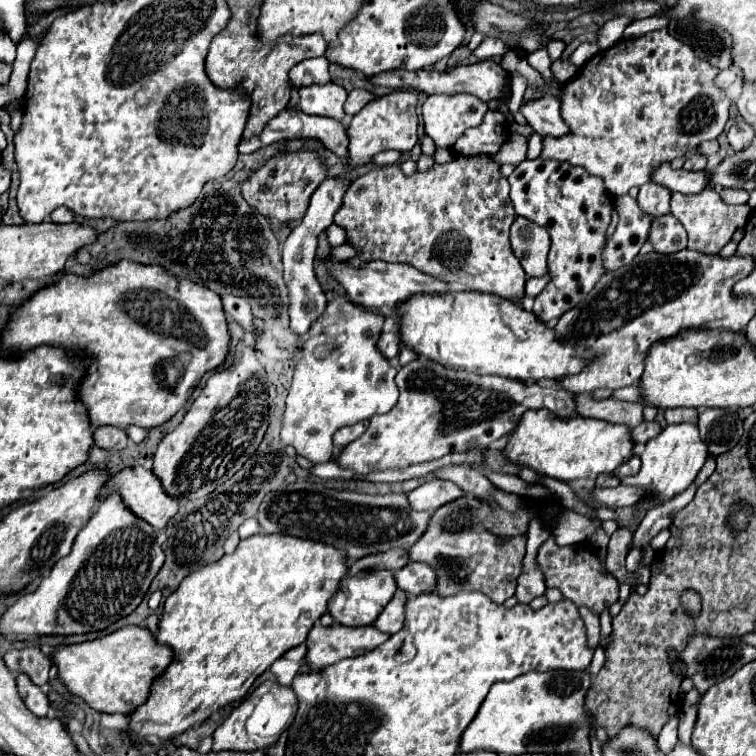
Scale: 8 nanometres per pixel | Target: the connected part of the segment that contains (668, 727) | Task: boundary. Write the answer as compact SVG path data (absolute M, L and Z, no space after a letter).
M675 716L673 720L669 720L669 722L663 726L663 730L661 730L659 738L657 738L659 748L661 748L665 754L669 754L669 752L673 750L673 746L677 744L677 722L679 722L679 716Z

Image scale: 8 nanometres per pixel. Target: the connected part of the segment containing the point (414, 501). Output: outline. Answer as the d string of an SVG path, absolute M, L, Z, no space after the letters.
M429 480L417 490L409 492L409 500L415 510L437 510L461 496L465 496L465 492L447 480Z

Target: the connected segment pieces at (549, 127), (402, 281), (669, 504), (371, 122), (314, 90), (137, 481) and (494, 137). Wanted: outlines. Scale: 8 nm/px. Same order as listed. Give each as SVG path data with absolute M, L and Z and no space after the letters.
M545 94L541 100L521 106L521 114L527 118L531 128L541 136L563 136L567 124L561 118L561 100L555 94Z
M325 260L325 266L329 268L329 272L343 284L343 288L347 290L349 298L365 308L397 308L401 302L409 300L415 294L447 294L447 282L427 276L423 272L419 272L417 268L409 266L409 264L387 264L387 262L369 262L365 264L361 270L351 268L347 262L329 262Z
M691 484L691 486L689 486L687 490L683 490L681 494L677 494L677 496L673 496L671 500L659 504L659 506L655 506L655 508L651 508L651 510L647 512L647 516L643 518L643 522L639 524L639 528L635 530L635 534L633 534L635 546L641 548L643 544L649 544L651 538L653 538L657 532L669 528L671 522L673 522L673 514L679 512L681 508L685 508L685 506L693 500L695 492L697 492L697 486Z
M395 90L391 94L371 100L359 114L353 116L349 124L349 166L361 166L371 162L371 158L383 150L409 152L417 142L417 92L415 90Z
M311 84L307 88L299 88L299 100L293 104L293 108L299 108L299 112L307 112L313 116L329 116L343 122L345 100L347 92L339 84Z
M143 466L123 468L111 482L113 486L107 494L115 490L123 504L153 528L163 528L179 508L177 500L163 492L159 478Z
M489 110L479 126L469 128L453 144L453 152L461 156L479 156L479 154L493 156L499 152L499 148L507 138L509 138L509 126L503 114L497 110Z

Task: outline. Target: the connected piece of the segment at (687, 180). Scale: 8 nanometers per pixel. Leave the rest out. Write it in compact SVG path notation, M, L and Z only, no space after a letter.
M661 164L653 170L653 182L667 186L671 192L681 194L697 194L707 188L705 172L689 172L689 170L673 170L671 164Z

